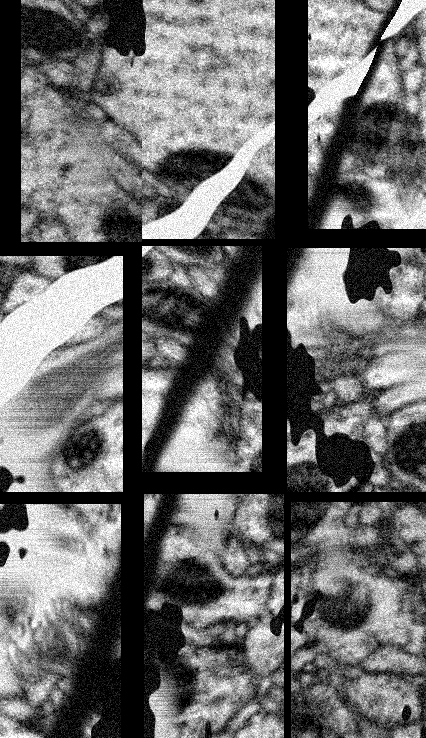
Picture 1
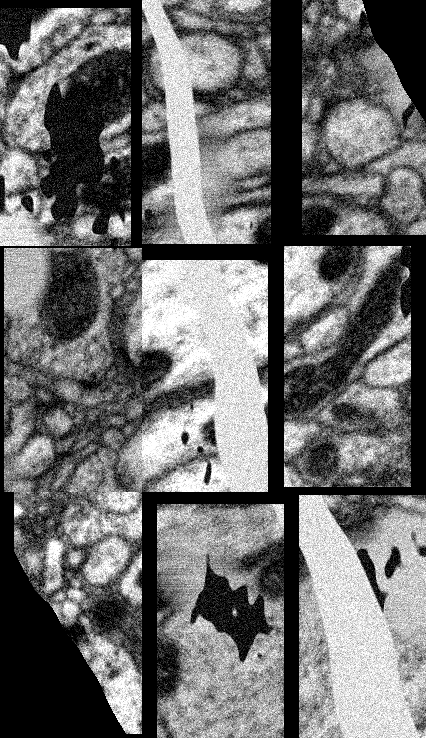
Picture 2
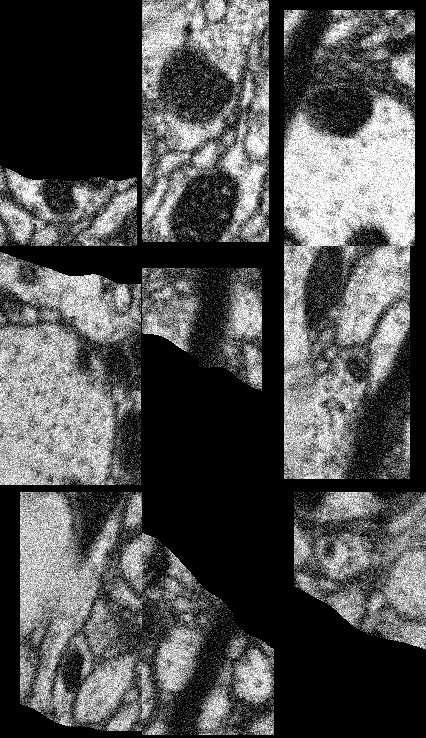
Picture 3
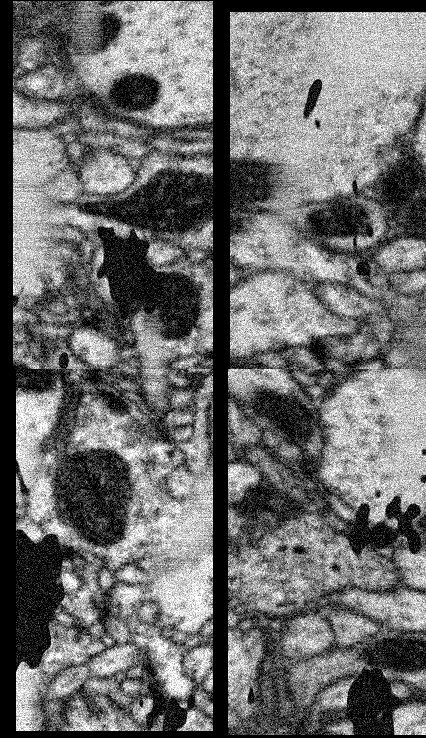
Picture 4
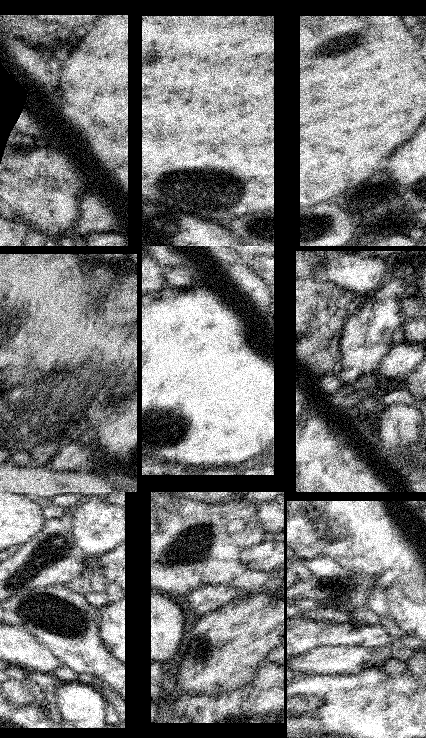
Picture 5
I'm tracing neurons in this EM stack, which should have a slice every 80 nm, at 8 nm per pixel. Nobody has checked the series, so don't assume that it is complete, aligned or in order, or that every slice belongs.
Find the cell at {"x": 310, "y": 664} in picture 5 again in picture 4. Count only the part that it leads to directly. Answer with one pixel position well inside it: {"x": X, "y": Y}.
{"x": 106, "y": 666}

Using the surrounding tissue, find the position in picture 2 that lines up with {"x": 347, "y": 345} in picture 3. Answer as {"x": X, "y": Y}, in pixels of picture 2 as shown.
{"x": 318, "y": 479}

